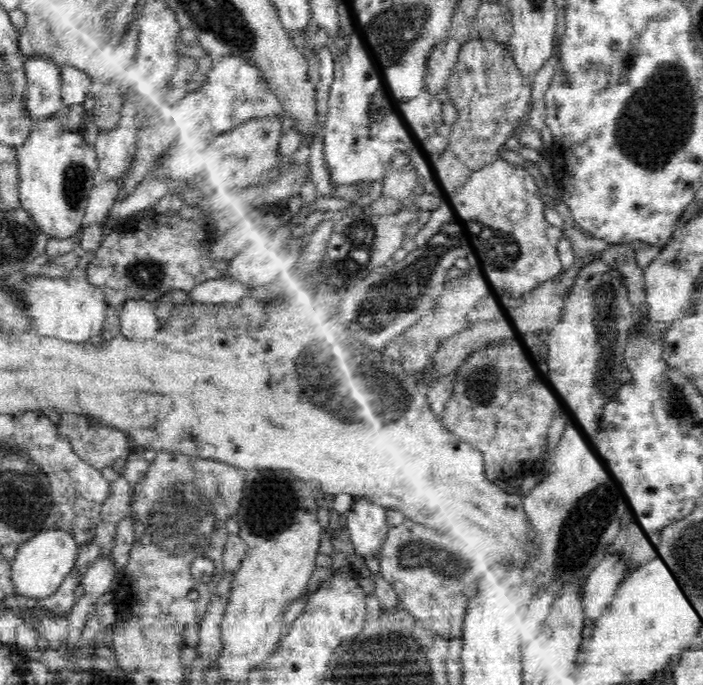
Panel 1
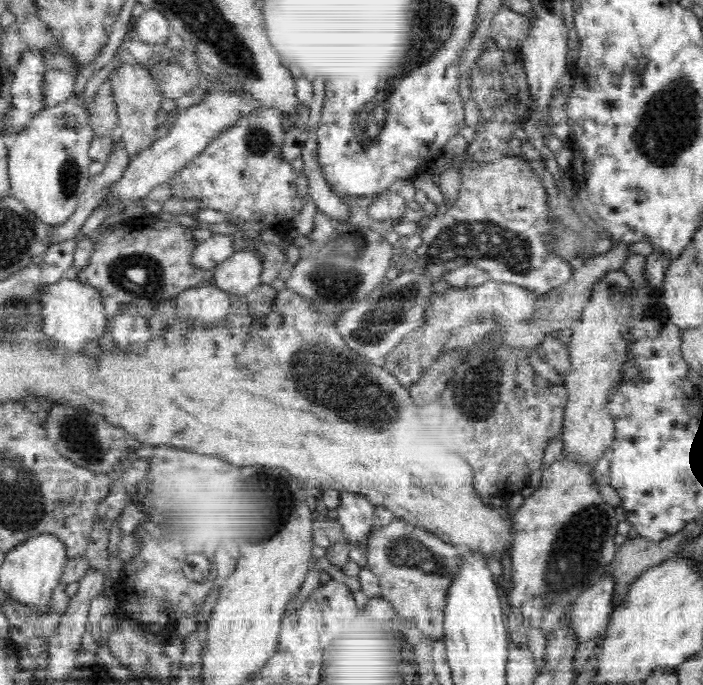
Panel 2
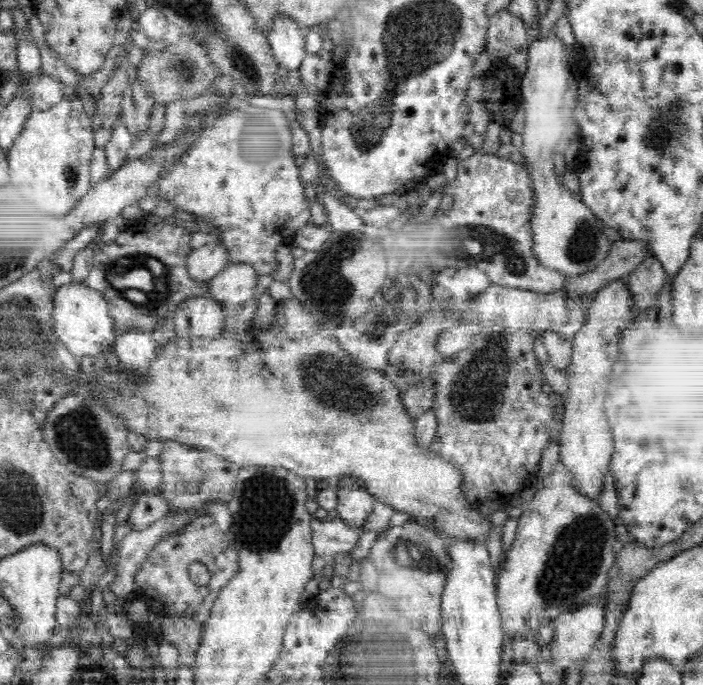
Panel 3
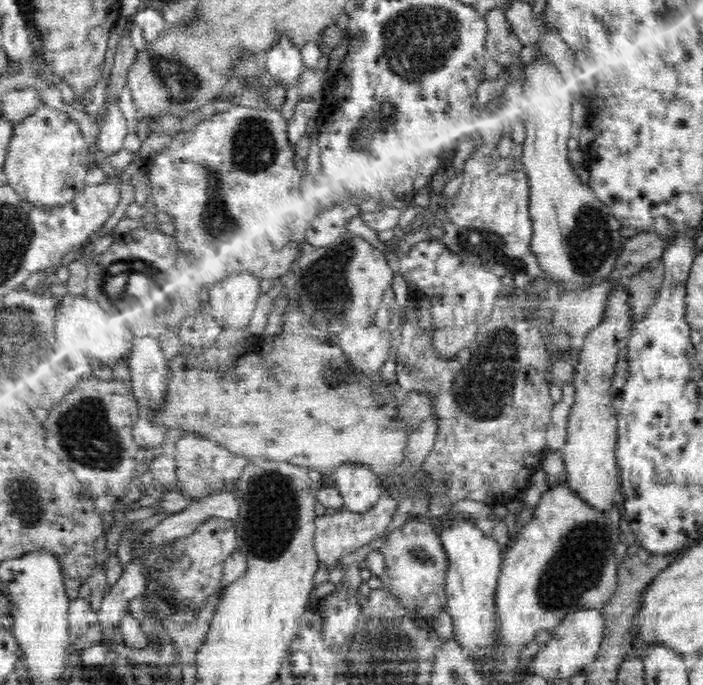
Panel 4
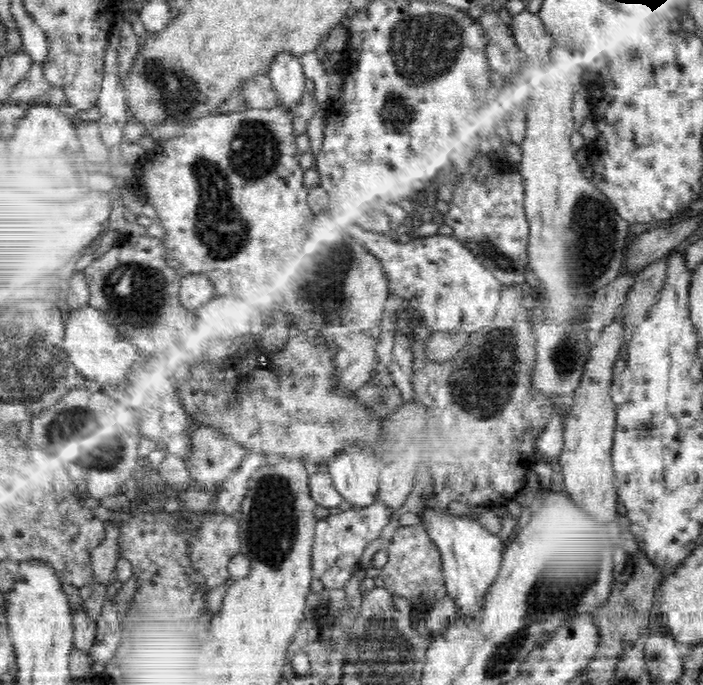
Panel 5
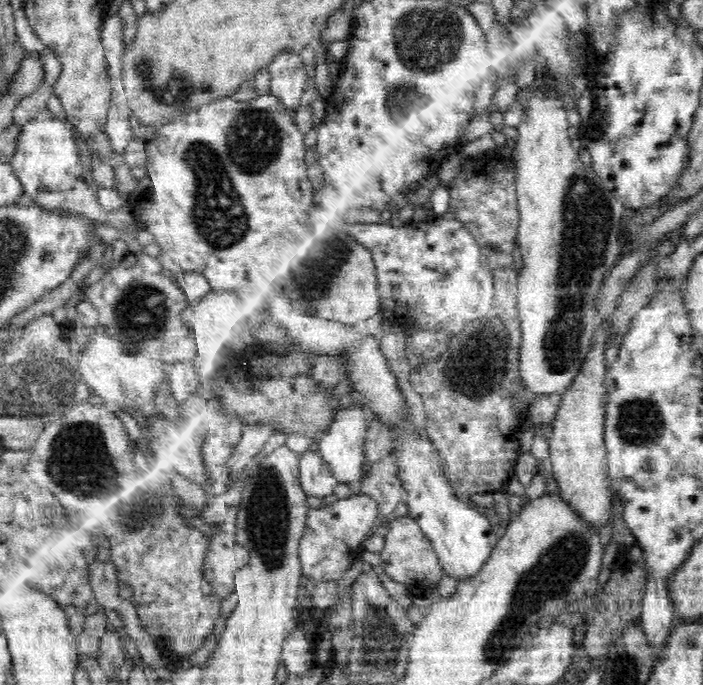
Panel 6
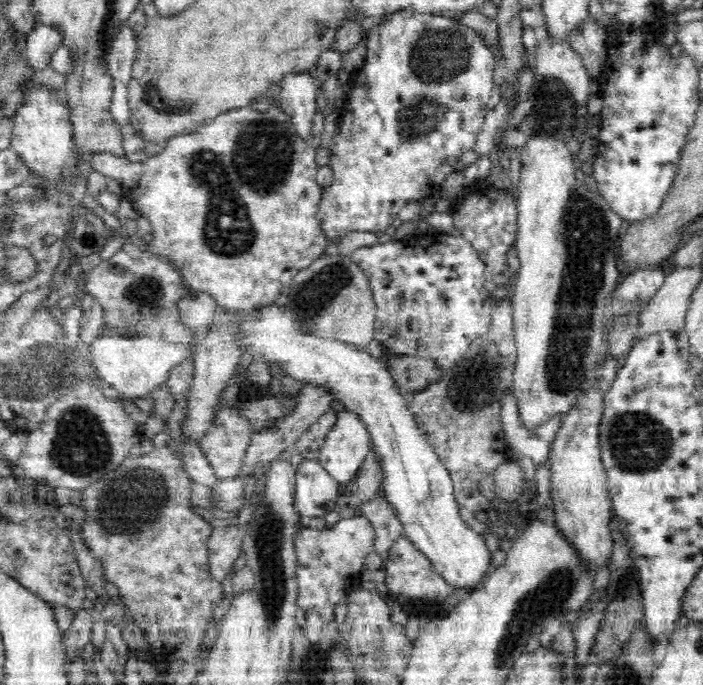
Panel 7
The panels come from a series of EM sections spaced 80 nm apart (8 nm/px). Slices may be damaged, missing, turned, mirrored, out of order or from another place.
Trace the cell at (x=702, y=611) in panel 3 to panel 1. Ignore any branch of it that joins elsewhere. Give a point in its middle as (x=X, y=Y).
(x=654, y=616)

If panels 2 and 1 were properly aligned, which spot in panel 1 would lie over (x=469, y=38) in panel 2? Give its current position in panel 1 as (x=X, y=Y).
(x=453, y=39)

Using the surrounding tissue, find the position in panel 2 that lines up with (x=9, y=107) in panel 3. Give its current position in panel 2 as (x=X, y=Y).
(x=9, y=107)

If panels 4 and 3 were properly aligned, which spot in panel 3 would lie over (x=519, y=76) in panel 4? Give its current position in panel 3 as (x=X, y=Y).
(x=525, y=72)

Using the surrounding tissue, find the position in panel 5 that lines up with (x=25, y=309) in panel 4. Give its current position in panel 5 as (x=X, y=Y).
(x=25, y=311)

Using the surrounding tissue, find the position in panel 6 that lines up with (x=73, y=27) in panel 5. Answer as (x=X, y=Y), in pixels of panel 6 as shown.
(x=79, y=40)

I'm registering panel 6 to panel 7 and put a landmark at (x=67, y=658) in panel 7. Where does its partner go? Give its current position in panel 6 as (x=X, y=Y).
(x=75, y=667)

